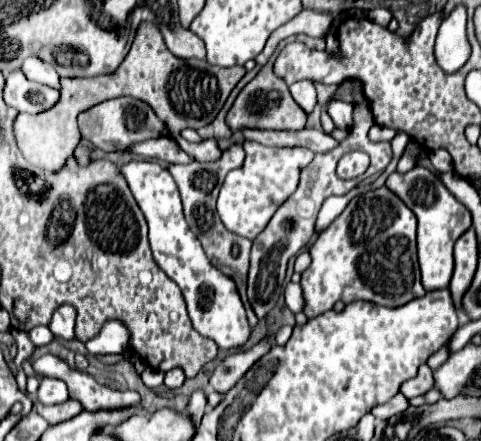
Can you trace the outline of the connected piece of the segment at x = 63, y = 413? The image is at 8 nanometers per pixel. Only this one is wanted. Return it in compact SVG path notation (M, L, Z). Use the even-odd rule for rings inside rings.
M66 400L62 404L54 404L54 406L44 406L40 402L34 402L34 410L48 422L48 424L60 424L64 420L74 418L76 414L82 412L80 402L78 400Z

